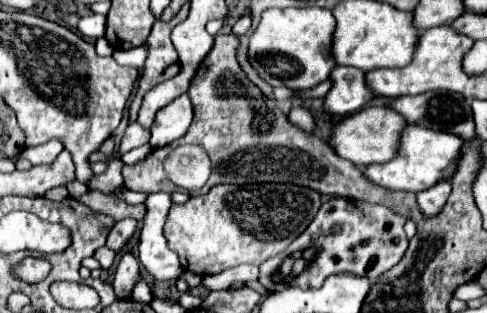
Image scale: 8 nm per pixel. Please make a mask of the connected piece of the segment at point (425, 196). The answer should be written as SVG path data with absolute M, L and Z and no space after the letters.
M438 181L438 185L432 185L430 189L420 191L416 197L418 197L418 205L420 205L422 213L428 217L436 215L444 207L450 191L452 191L450 181Z

